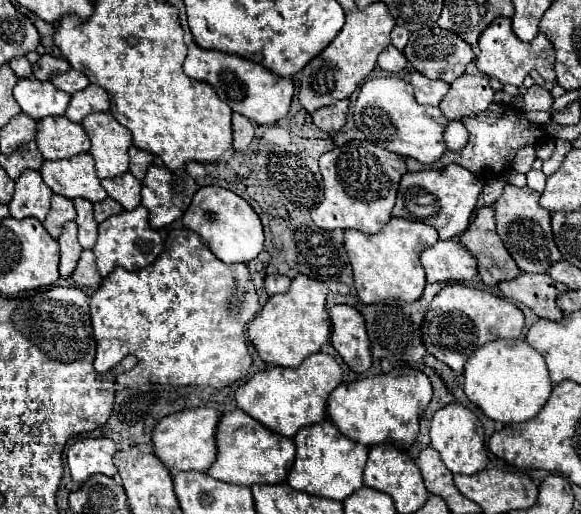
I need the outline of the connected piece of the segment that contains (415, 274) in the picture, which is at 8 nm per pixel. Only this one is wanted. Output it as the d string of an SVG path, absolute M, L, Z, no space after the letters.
M391 218L381 232L377 234L363 234L359 230L345 230L345 252L353 266L353 278L357 296L363 304L375 304L385 298L395 298L403 302L415 302L421 298L425 288L425 272L419 262L419 254L437 242L435 228L405 220L405 218Z

